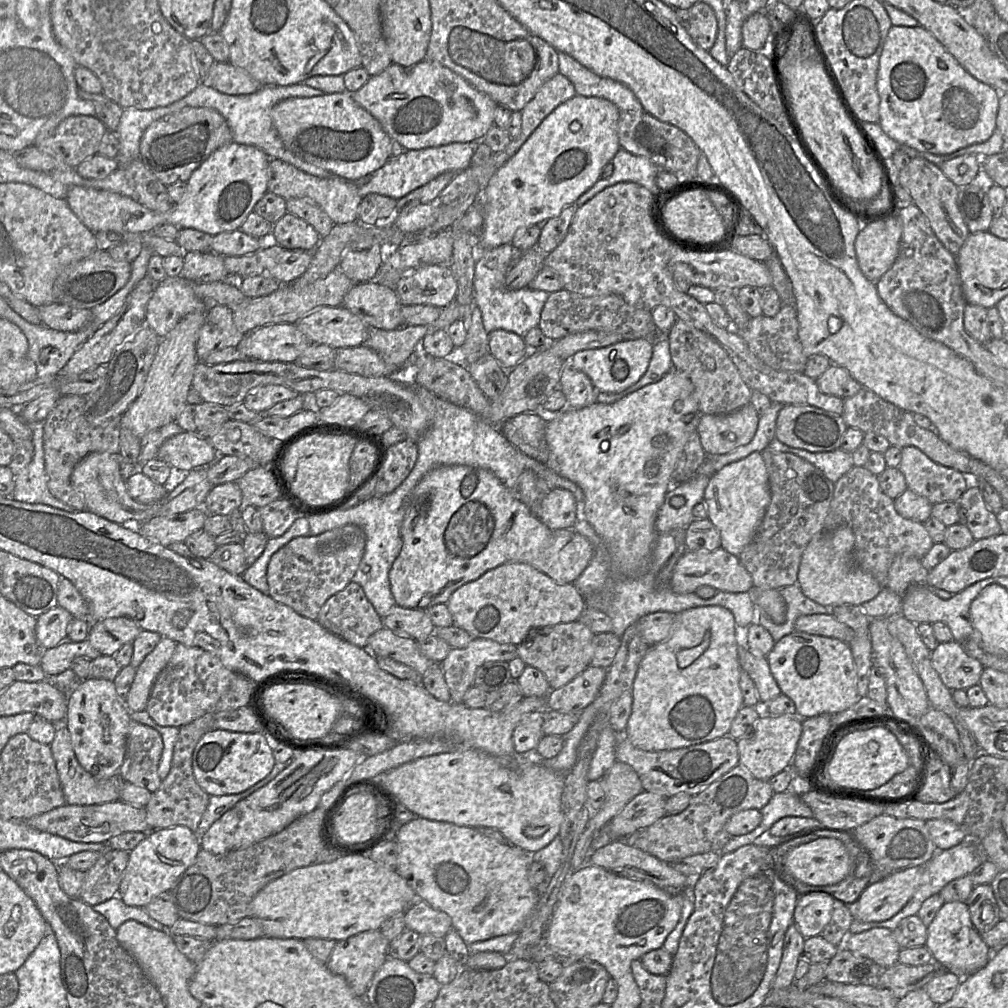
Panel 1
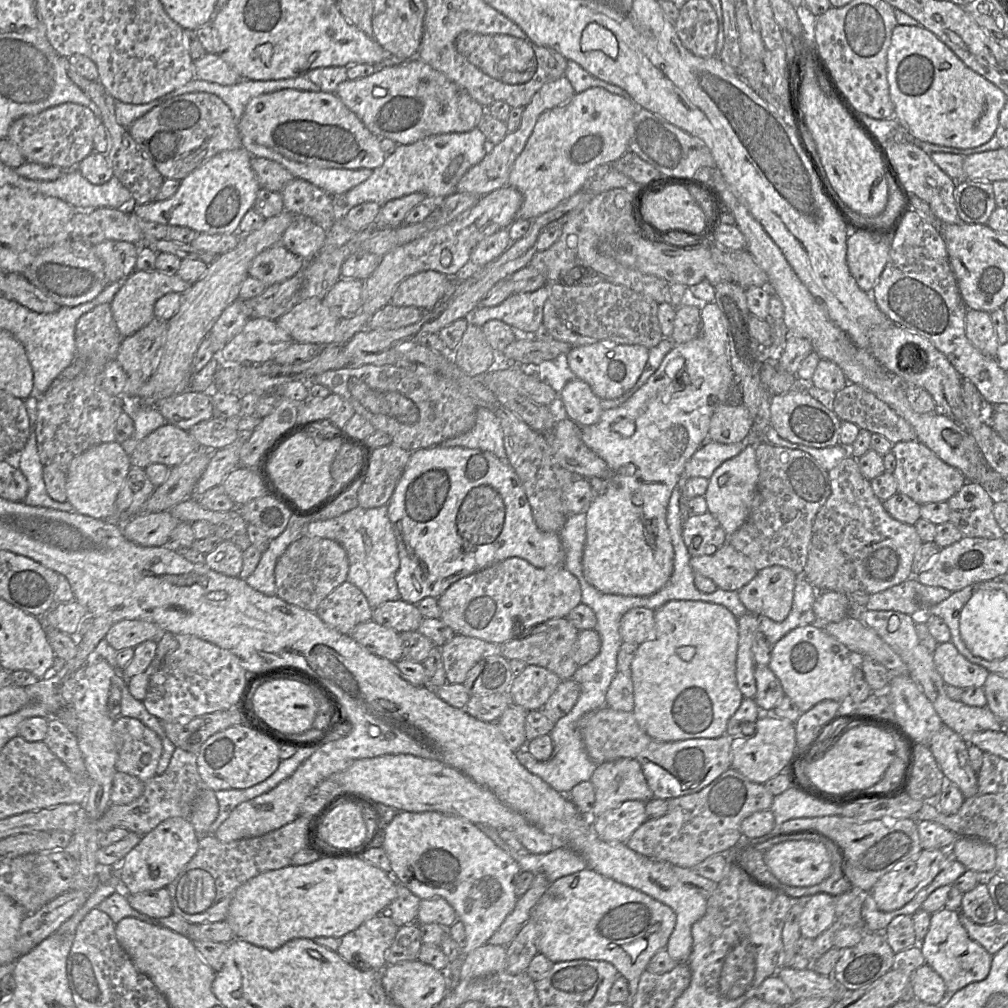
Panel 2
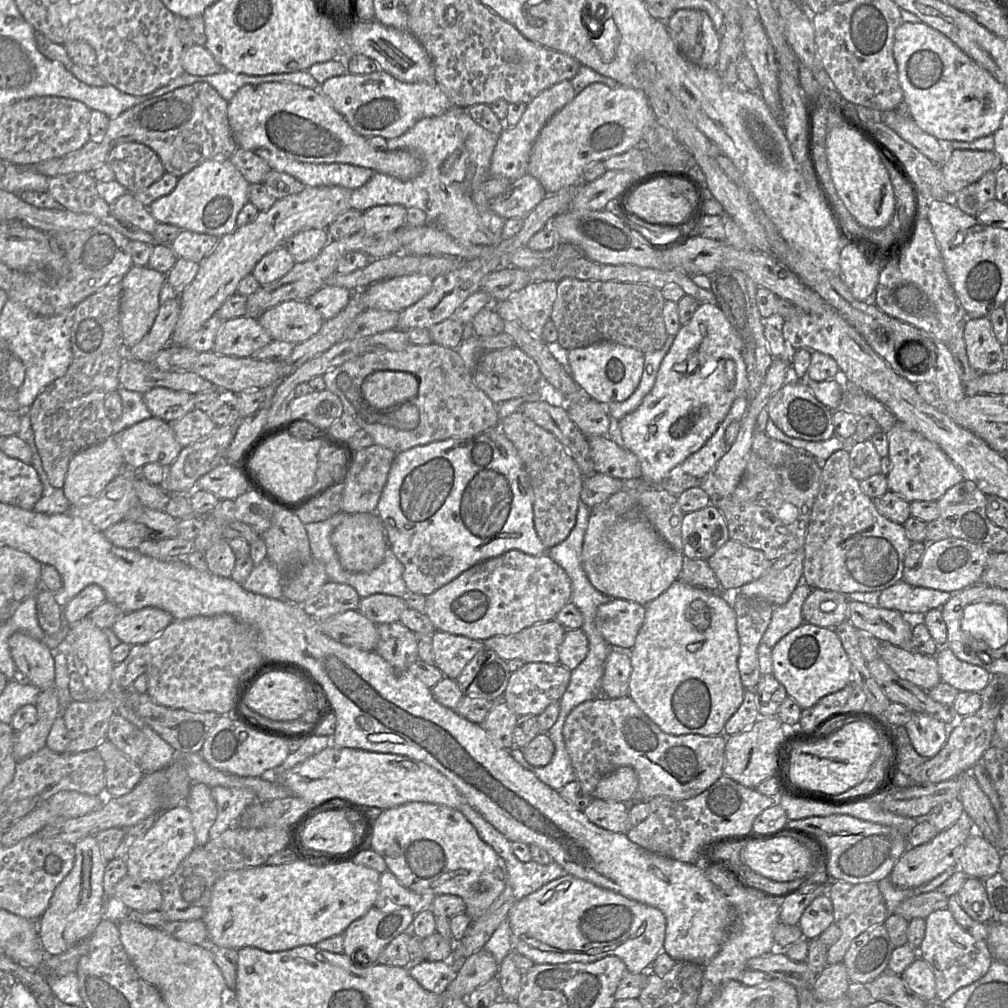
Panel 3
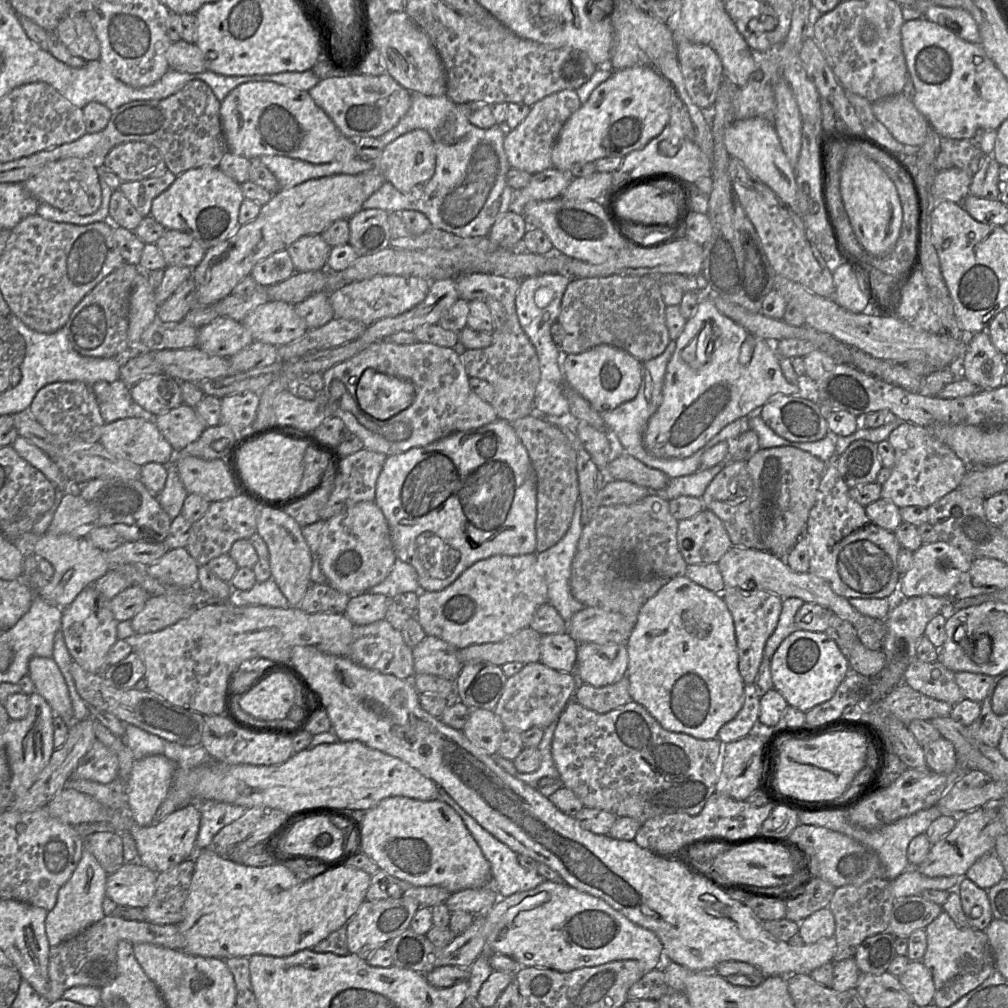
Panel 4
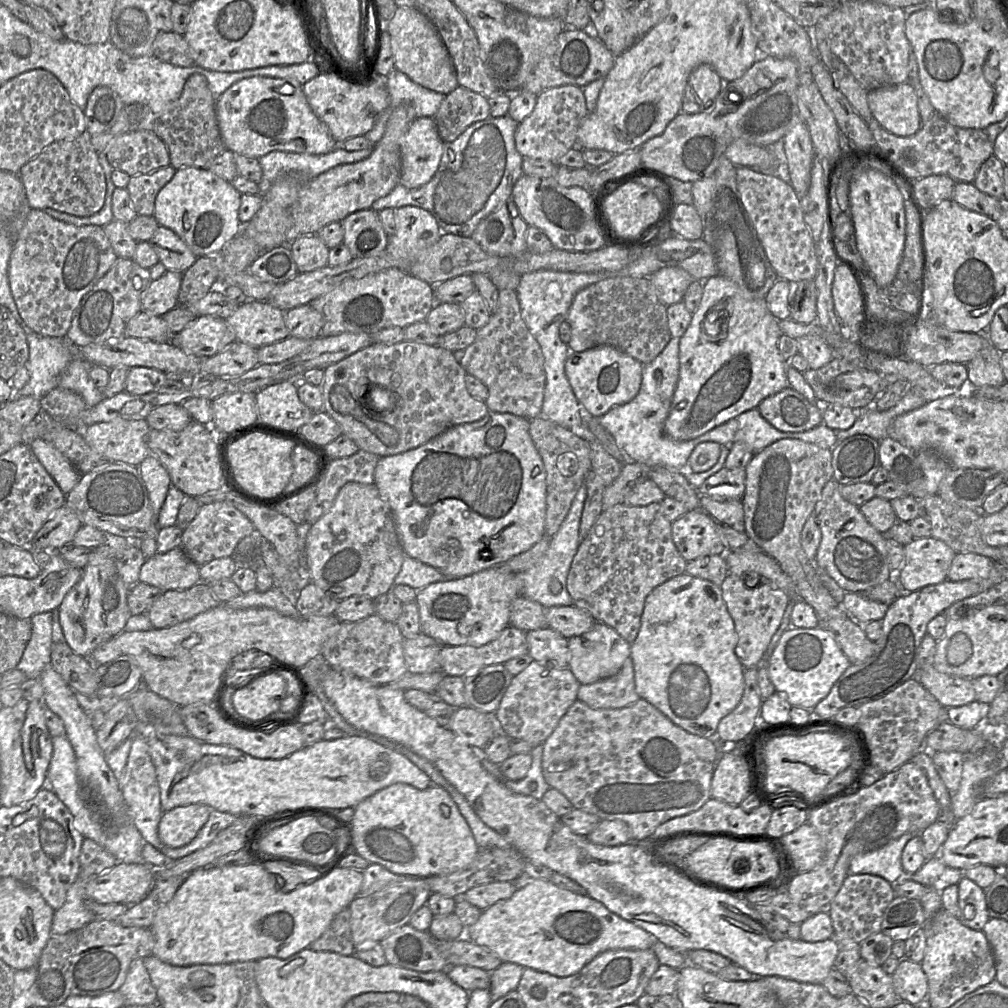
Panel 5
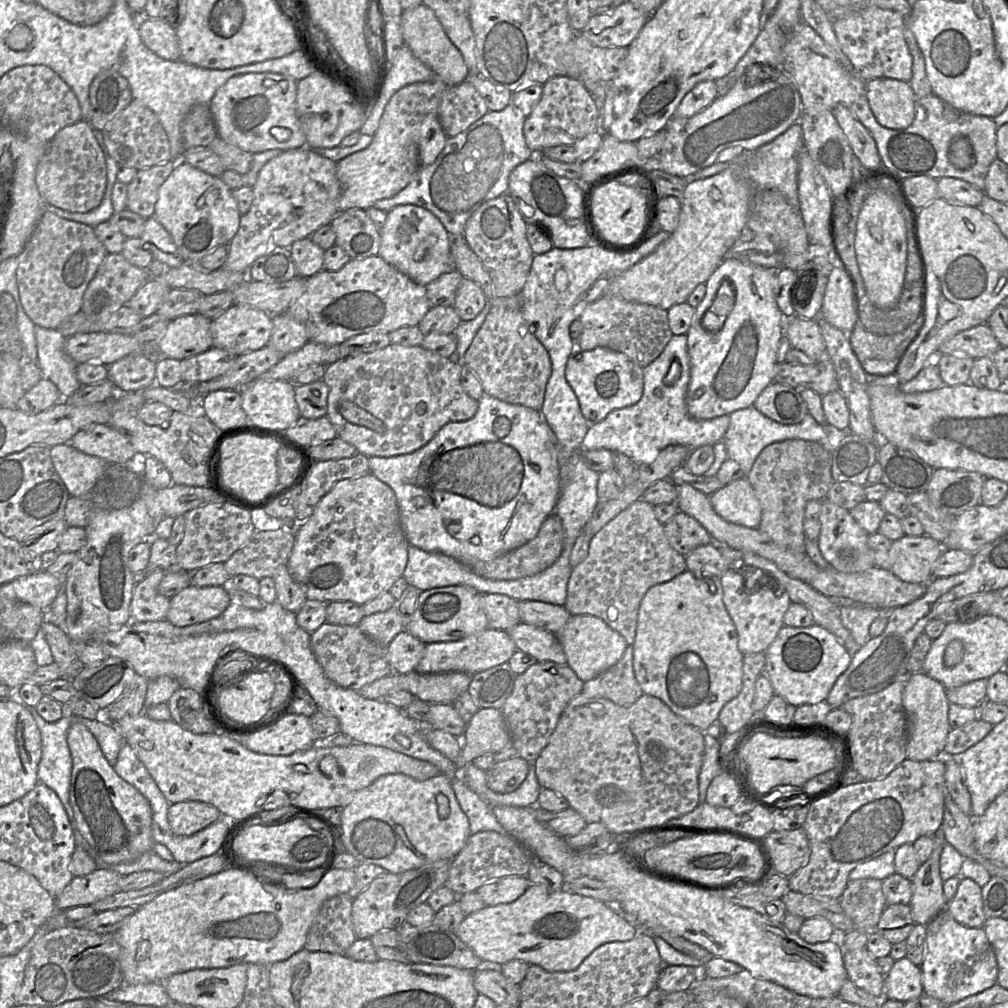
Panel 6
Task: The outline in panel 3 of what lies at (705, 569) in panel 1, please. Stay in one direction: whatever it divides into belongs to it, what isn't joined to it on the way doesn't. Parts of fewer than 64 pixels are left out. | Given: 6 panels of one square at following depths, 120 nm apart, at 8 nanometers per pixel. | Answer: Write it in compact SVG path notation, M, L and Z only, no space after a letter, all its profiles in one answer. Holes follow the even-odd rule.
M729 539L706 560L720 583L720 590L738 590L760 578L771 566L765 554Z

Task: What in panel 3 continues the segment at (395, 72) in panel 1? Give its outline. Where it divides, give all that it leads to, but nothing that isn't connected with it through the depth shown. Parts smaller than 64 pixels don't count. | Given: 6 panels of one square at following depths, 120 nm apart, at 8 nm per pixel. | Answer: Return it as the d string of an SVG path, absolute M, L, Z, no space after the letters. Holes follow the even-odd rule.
M382 70L365 75L347 72L326 80L319 85L319 91L348 124L365 138L381 136L388 140L398 137L418 120L439 116L454 106L437 84L403 83Z

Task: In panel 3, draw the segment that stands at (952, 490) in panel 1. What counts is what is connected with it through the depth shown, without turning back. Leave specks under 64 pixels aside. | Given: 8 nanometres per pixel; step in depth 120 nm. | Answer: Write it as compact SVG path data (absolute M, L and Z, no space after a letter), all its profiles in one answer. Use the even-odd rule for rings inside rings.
M898 422L887 432L887 436L892 463L892 470L887 475L888 488L909 503L938 501L947 490L964 480L948 456L920 433Z

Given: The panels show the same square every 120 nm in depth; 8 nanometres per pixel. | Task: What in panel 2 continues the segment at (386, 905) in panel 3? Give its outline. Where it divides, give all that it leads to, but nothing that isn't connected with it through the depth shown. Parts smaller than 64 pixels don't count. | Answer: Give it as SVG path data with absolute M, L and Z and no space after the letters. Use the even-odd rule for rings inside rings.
M396 882L396 887L396 898L381 911L381 914L391 918L400 928L416 922L421 899L400 882Z

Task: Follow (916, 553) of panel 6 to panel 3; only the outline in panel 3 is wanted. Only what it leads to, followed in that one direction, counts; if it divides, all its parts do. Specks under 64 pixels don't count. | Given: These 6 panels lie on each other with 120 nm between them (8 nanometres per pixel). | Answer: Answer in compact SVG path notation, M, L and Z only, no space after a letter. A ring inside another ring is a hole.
M954 537L930 542L918 565L912 569L905 567L902 580L911 586L958 593L979 582L990 553L980 545Z

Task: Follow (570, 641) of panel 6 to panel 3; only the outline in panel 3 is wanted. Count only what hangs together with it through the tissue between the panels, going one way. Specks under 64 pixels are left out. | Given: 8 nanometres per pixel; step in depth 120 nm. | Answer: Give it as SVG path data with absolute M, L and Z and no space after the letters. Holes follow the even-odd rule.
M613 648L604 664L601 679L601 694L610 699L628 695L632 667L629 653Z

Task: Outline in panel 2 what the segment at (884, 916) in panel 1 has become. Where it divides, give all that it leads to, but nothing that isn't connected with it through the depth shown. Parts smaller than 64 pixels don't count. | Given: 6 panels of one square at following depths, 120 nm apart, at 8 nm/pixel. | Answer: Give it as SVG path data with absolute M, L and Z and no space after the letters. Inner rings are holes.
M922 849L918 854L895 866L884 874L870 890L877 909L881 912L891 912L905 906L933 881L949 858L949 849Z

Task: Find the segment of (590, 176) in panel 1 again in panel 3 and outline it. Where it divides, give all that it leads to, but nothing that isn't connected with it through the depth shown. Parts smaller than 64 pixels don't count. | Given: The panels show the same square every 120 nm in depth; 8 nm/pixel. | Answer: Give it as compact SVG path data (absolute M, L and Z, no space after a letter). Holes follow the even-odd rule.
M602 83L590 84L553 114L543 126L533 144L527 174L541 183L546 194L553 194L566 186L578 185L583 182L583 171L590 163L637 146L644 126L654 118L642 90L621 85L610 88Z

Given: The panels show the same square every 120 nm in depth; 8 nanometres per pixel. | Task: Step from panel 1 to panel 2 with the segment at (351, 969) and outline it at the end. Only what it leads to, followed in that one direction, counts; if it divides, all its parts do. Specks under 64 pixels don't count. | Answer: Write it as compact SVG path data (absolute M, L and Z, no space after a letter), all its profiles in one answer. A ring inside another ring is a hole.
M379 913L344 935L337 953L360 969L383 971L387 965L385 952L398 930L391 918Z

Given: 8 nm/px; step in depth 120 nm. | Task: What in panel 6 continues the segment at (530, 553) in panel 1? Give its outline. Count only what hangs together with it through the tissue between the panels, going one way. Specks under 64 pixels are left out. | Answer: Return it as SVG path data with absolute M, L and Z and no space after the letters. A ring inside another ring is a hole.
M484 392L479 399L478 411L471 419L446 424L426 445L412 453L392 457L368 457L368 462L370 473L389 485L396 495L401 527L409 545L426 552L445 554L467 567L474 567L477 563L490 561L521 547L536 537L543 522L555 511L560 495L560 467L557 454L558 440L540 411L503 402Z

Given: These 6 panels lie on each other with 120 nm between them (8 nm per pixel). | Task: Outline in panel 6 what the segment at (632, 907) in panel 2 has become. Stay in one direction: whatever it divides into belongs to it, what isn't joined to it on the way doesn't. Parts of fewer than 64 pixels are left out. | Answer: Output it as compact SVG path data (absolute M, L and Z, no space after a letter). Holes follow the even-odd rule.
M530 884L526 891L511 903L486 906L467 915L455 934L483 961L505 964L522 960L538 965L549 972L575 970L599 946L616 941L629 941L638 928L627 922L615 908L594 898L584 897L566 890L552 890L541 884Z

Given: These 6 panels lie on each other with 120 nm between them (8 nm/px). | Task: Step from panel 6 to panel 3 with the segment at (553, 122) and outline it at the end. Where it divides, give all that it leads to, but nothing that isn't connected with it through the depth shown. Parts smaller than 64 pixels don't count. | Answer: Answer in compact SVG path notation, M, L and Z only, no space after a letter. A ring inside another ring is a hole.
M564 80L543 90L529 102L518 123L514 127L504 127L497 136L490 161L489 176L504 177L515 181L526 174L531 150L539 132L550 117L571 102L575 95L571 80Z

